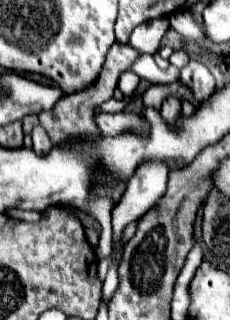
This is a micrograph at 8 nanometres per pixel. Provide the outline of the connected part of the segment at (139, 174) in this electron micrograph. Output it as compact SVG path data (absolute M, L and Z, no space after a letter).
M147 160L143 162L133 178L129 178L127 182L127 188L119 200L119 204L113 208L113 264L109 266L109 272L107 272L107 278L103 282L103 298L109 302L109 298L113 296L113 292L117 290L117 268L119 268L119 262L121 262L121 252L123 252L123 244L121 244L121 236L123 236L123 230L129 222L133 220L139 220L141 216L145 216L155 204L157 200L161 198L161 194L165 194L167 190L167 174L169 174L169 166L163 162L163 160Z

